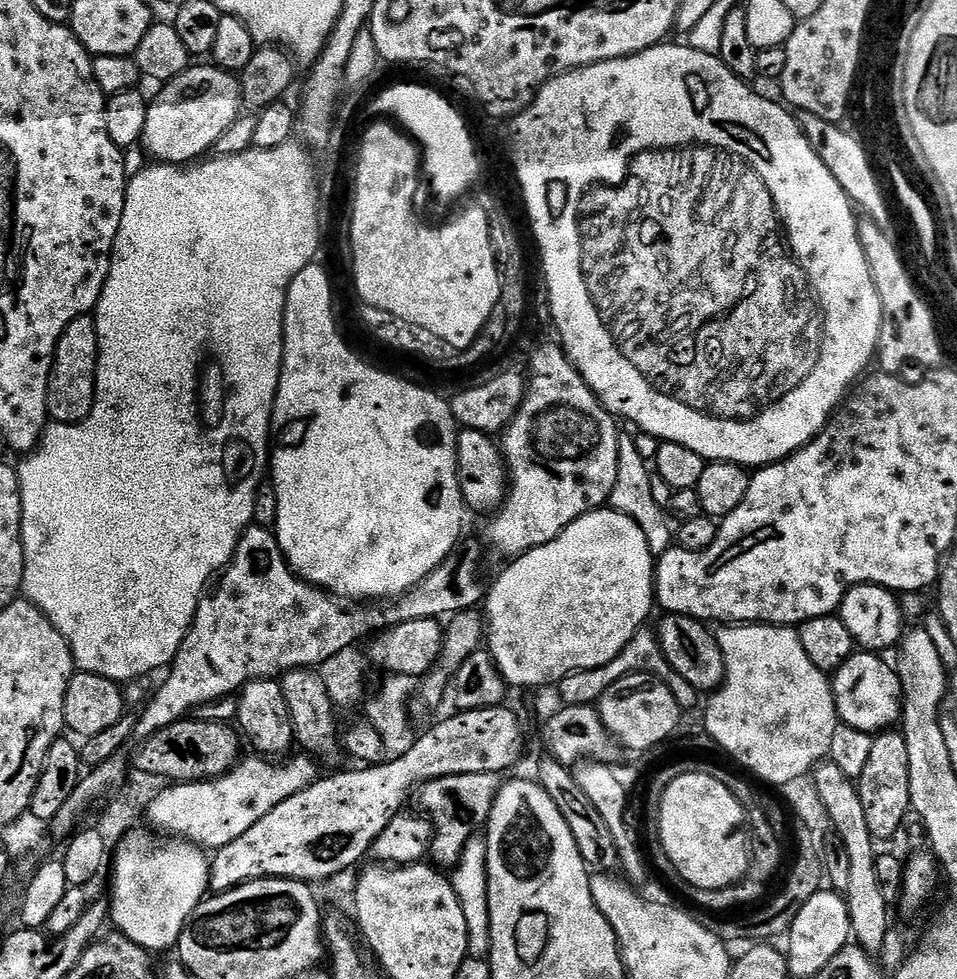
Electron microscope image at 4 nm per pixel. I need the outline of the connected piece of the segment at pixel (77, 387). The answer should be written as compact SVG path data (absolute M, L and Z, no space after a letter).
M91 315L79 316L66 326L52 359L52 373L48 379L48 415L57 424L80 424L92 412L96 401L96 367L98 366L98 330Z

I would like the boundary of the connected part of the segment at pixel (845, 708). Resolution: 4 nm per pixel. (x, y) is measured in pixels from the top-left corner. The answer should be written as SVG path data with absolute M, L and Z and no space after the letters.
M867 650L857 651L834 673L832 680L837 717L850 727L869 734L891 729L899 721L902 711L902 693L895 667L880 659L884 658Z

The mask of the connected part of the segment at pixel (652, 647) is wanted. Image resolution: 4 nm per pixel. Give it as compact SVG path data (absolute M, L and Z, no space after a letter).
M645 626L636 632L634 638L630 638L628 645L614 659L606 662L606 666L571 672L566 679L561 680L558 691L560 691L561 698L564 699L563 703L567 706L595 705L602 698L602 694L606 694L606 690L610 690L610 686L614 686L614 682L635 672L645 672L651 676L657 676L662 683L670 686L670 694L674 694L680 709L688 710L688 708L694 707L696 699L698 699L696 688L690 686L690 682L686 682L686 678L679 676L670 666L670 662L664 657L659 635L653 629L651 632L650 629L651 627Z

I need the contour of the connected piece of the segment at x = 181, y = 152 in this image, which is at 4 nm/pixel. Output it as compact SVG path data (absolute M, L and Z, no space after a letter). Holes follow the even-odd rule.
M190 66L178 78L163 85L160 97L149 103L142 148L161 164L187 165L216 147L218 138L242 115L240 81L223 68ZM203 152L208 152L204 153Z

